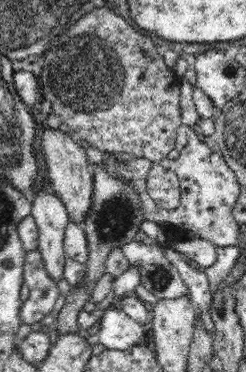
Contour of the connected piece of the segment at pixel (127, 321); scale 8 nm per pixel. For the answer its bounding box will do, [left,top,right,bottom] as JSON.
[95,305,143,351]

